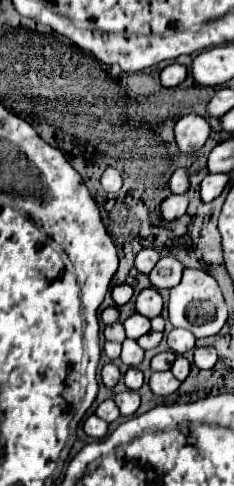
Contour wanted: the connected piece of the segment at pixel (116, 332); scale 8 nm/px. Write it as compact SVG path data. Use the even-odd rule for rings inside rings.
M121 322L109 324L109 326L105 328L105 340L111 340L111 342L123 342L123 340L125 340L123 324L121 324Z

